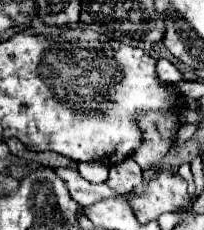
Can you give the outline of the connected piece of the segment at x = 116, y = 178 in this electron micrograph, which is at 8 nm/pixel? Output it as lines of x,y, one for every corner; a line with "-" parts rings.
126,157
120,165
112,165
110,167
110,177
106,181
106,185
110,189
114,189
118,195
124,193
132,193
136,191
140,185
144,183
144,175
140,165
136,165
134,159

